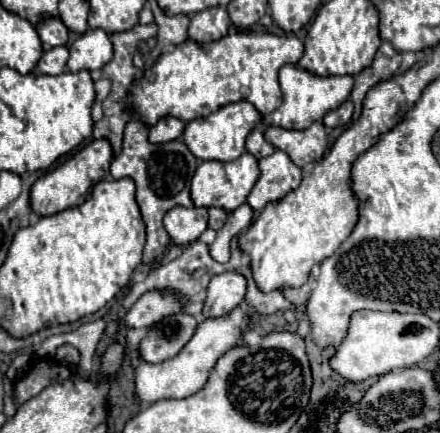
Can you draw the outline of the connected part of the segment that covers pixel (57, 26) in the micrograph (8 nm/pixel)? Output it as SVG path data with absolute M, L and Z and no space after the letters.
M42 16L36 24L36 30L44 50L52 50L54 46L64 46L68 42L68 30L56 16Z

